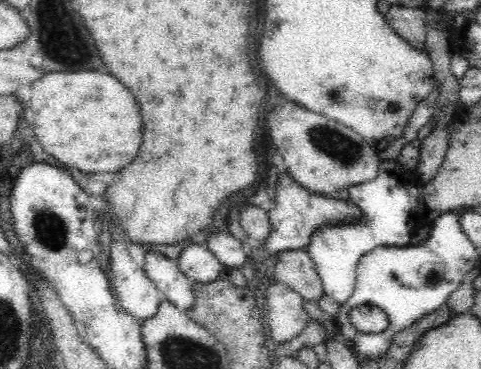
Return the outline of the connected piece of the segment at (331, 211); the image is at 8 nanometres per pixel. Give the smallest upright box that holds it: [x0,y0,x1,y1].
[248,173,363,262]

